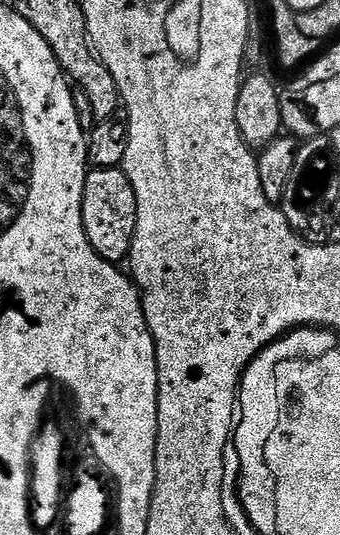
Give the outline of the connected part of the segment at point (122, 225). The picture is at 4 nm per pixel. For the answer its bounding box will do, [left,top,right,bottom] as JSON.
[82,167,136,262]

